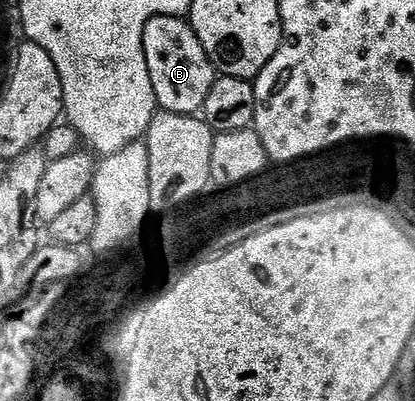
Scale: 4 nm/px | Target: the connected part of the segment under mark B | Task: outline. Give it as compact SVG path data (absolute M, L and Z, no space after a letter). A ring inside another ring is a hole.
M181 17L152 19L148 27L144 27L144 59L148 59L148 76L152 79L152 91L156 91L156 103L161 112L189 117L201 114L204 99L208 99L208 91L212 91L216 70L189 20Z

